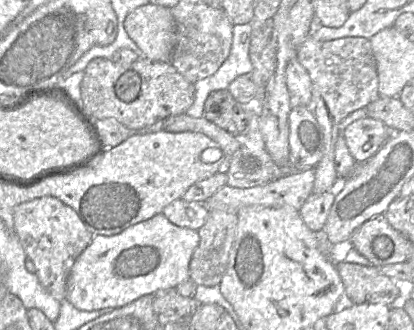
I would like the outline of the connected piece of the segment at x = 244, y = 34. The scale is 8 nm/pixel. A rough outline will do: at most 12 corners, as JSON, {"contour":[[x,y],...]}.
{"contour":[[250,23],[233,25],[231,49],[214,74],[194,83],[186,112],[203,117],[211,92],[252,71]]}

